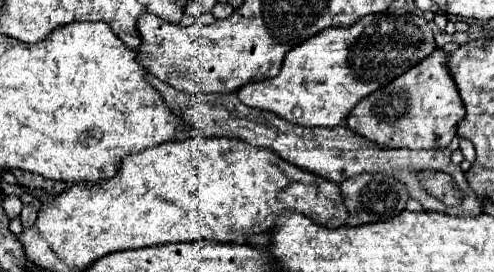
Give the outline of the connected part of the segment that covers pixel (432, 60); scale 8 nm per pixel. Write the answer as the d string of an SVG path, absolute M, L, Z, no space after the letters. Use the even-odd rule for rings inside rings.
M436 49L410 71L362 99L362 103L350 113L346 121L348 127L354 127L354 131L384 147L438 149L450 145L466 111L448 69L448 57L450 53L444 49Z

